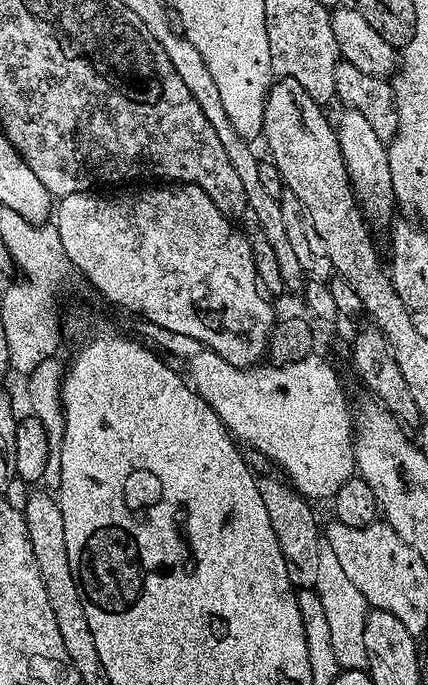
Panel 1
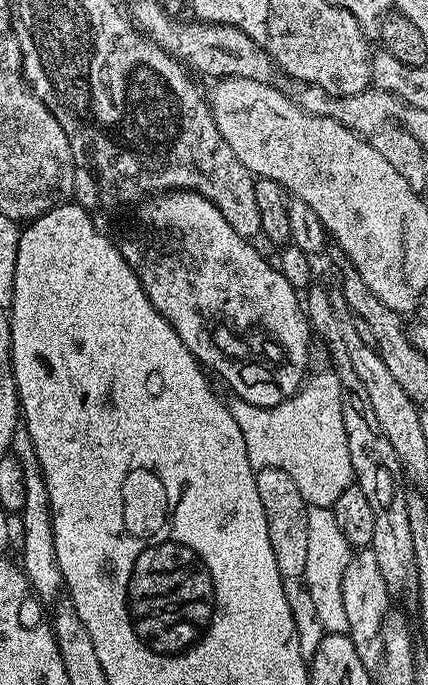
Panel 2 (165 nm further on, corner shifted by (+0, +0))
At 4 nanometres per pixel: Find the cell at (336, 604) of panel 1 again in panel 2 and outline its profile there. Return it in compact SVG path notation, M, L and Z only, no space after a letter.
M309 507L306 530L310 534L310 539L306 550L306 570L302 579L310 590L310 598L314 601L325 633L347 633L346 605L342 602L342 574L346 574L346 566L354 549L346 542L346 537L338 527L338 518L334 518L331 508Z

